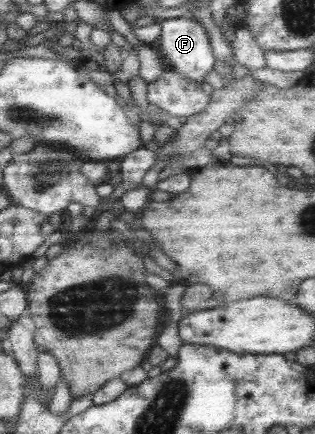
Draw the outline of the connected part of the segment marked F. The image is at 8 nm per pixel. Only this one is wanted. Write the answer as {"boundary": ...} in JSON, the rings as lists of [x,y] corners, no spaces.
{"boundary":[[[184,16],[164,19],[161,26],[163,27],[161,38],[155,46],[162,54],[168,69],[183,75],[192,84],[204,85],[207,75],[215,70],[215,63],[218,60],[212,47],[212,35],[208,32],[207,25],[200,24],[200,21],[189,16]]]}

